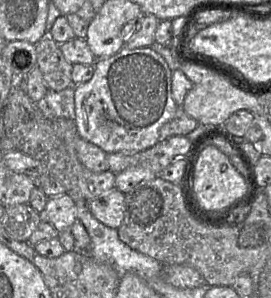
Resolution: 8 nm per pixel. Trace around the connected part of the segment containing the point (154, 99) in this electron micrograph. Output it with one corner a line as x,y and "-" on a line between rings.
150,46
135,49
123,48
118,53
97,59
92,78
74,85
75,124
79,136
106,153
135,154
144,151
159,141
161,127
169,122
178,109
172,95
172,71
165,59

